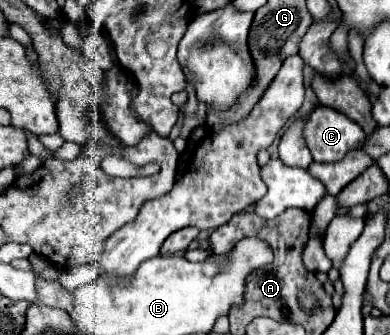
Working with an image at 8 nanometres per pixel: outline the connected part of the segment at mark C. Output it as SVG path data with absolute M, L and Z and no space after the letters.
M317 106L305 122L303 136L305 136L307 148L311 150L315 162L335 162L335 160L341 160L349 150L359 148L363 144L365 132L363 132L363 128L359 128L359 124L355 124L351 118L337 112L335 108Z

